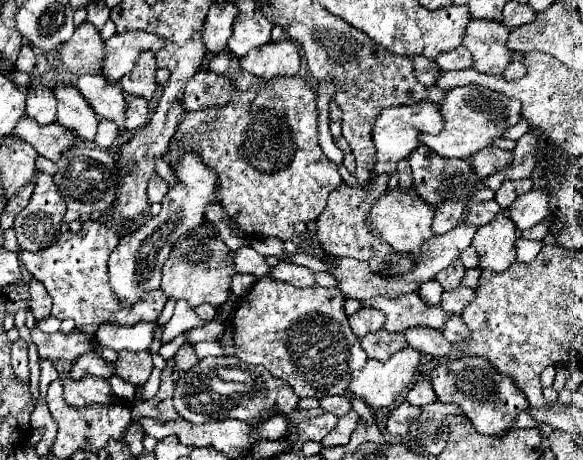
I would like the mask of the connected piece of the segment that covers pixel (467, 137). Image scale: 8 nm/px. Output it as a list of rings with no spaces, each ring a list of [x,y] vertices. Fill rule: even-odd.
[[[456,86],[446,92],[446,98],[440,102],[444,112],[444,128],[438,136],[422,136],[420,142],[432,148],[438,156],[444,158],[470,158],[486,146],[492,146],[494,140],[502,138],[502,134],[514,126],[522,116],[522,104],[504,94],[498,94],[488,88],[472,86]]]

